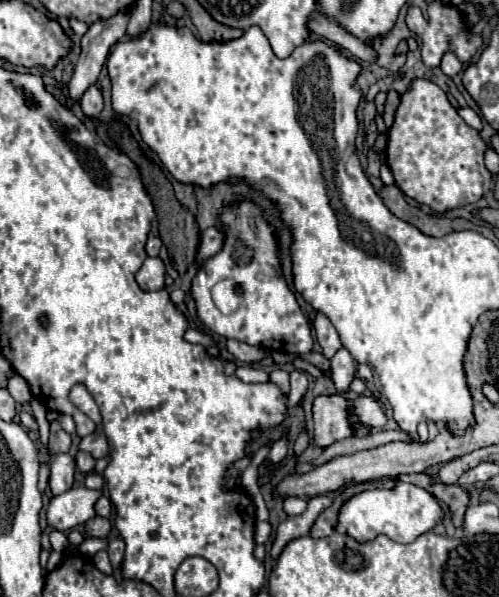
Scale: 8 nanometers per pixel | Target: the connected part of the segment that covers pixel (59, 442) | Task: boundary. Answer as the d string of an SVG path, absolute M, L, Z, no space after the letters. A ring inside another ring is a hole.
M55 419L51 421L51 433L49 433L49 455L57 455L57 453L67 453L71 447L71 437L67 431L63 431L61 423Z

